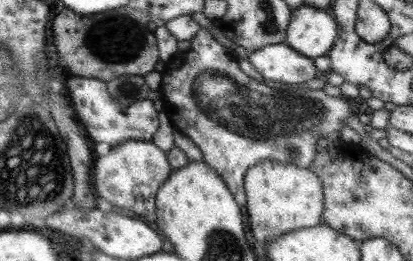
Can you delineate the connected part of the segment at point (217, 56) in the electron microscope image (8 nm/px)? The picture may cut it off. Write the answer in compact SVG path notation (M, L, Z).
M202 27L190 40L187 50L177 51L165 63L158 91L162 101L172 109L171 123L174 129L183 133L198 147L203 162L224 180L239 206L245 204L243 177L249 167L260 160L272 160L308 168L320 149L316 145L318 139L338 134L344 126L344 118L358 113L356 103L348 102L344 97L326 95L321 89L311 90L296 83L281 90L250 79L240 71L236 57L230 55L226 47L216 42L208 30Z

